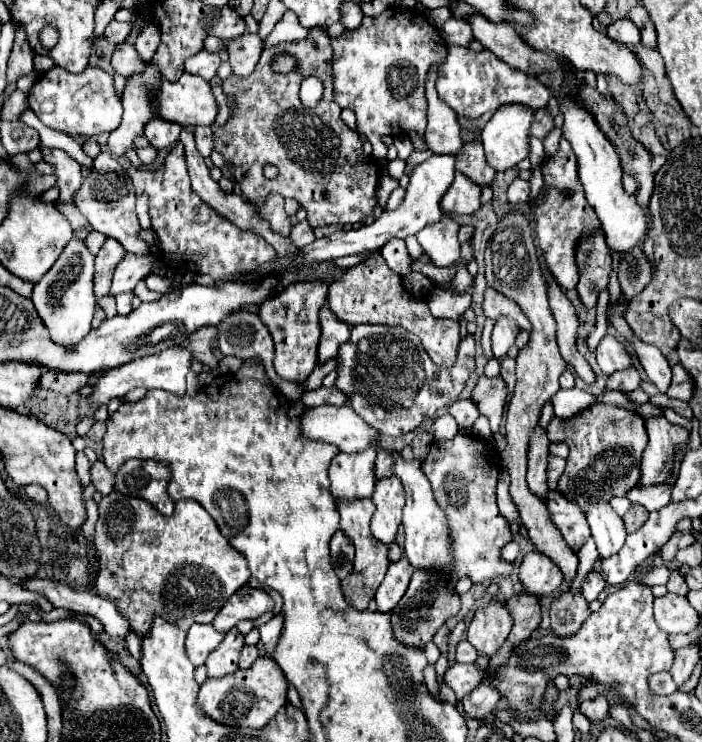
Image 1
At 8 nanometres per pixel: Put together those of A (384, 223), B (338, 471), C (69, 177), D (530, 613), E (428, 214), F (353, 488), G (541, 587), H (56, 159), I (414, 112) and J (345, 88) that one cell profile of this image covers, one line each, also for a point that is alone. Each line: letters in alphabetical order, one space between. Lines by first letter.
A E
B F
C H
D
G
I J

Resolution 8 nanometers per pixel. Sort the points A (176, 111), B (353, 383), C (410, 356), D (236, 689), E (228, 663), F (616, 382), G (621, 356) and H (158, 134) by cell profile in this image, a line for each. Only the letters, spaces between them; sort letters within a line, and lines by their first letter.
A
B C
D
E
F
G
H

